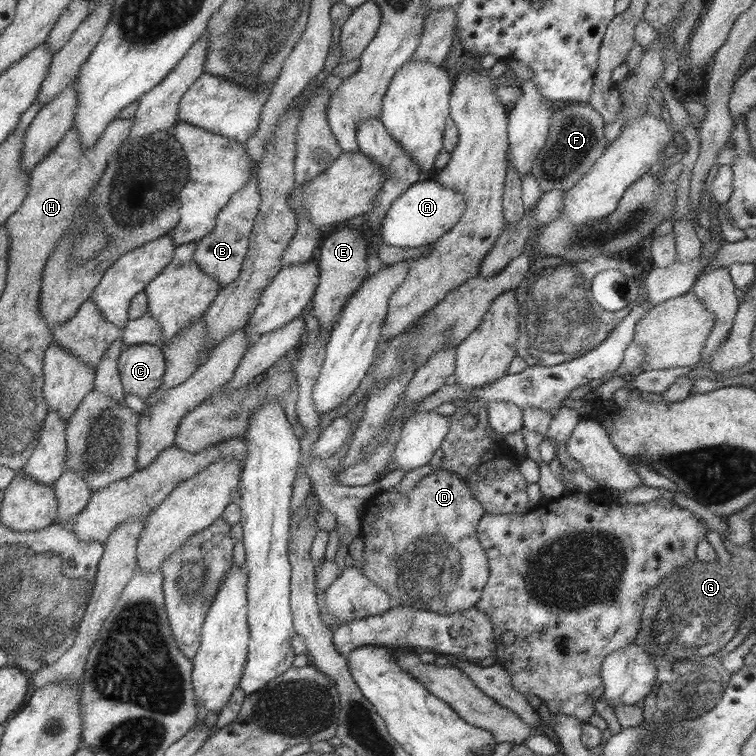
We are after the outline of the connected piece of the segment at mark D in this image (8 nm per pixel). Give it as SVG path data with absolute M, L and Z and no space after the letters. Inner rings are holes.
M435 469L417 480L409 492L378 490L365 502L363 512L363 561L356 564L361 574L382 588L393 604L441 615L461 613L476 604L488 578L487 554L477 536L477 523L485 512L453 472Z

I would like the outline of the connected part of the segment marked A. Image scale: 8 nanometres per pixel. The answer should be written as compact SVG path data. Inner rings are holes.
M422 177L389 205L380 224L382 243L399 248L431 244L457 223L463 211L465 200L457 192L442 188L432 177Z

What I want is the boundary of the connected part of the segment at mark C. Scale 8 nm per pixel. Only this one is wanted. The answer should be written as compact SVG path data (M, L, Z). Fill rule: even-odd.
M158 344L124 346L117 357L117 370L125 394L145 399L161 384L164 356Z

